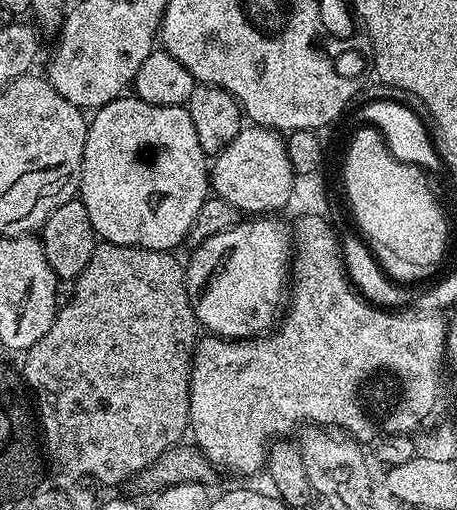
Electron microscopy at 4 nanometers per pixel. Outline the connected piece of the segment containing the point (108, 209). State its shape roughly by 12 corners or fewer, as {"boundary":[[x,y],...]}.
{"boundary":[[122,97],[87,123],[96,238],[168,252],[211,195],[184,106]]}

